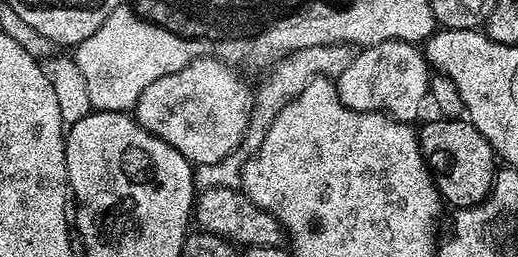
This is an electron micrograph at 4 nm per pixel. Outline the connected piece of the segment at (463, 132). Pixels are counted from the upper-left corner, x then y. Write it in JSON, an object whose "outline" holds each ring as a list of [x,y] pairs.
{"outline":[[[434,119],[424,129],[418,130],[419,150],[427,160],[439,196],[448,206],[455,209],[468,209],[482,205],[491,193],[497,172],[495,148],[487,142],[485,135],[477,131],[466,119]]]}

